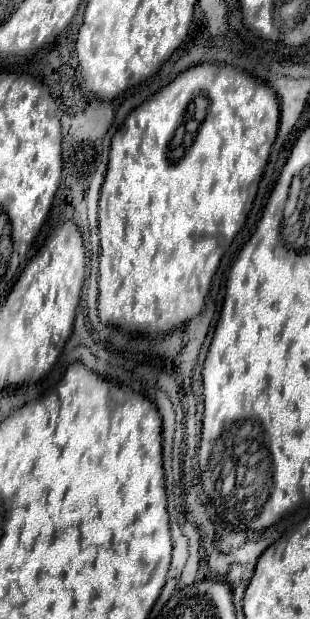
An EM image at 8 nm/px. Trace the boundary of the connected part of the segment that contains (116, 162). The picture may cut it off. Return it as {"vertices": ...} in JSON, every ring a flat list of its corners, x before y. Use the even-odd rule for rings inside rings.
{"vertices":[[206,62,188,68,172,84,164,86,158,94,154,94,150,100,146,100,144,104,140,104,138,108,134,108,128,114,122,128,112,138,110,162,108,162,106,178,104,178,102,192,100,192,100,206,98,206,98,216,100,216,98,228,100,228,100,246,102,246,100,272,98,272,98,314,104,324,124,328,128,332,140,332,140,334,154,338,156,334,174,332,176,328,180,328,182,324,186,324,188,320,192,320,194,316,198,316,202,312,204,300,206,300,210,286,212,286,212,276,216,274,224,252,232,244,232,238,240,232,240,228,246,222,246,216,252,208,260,178,264,174,272,144,278,134,278,122,280,122,280,102,278,102,276,92,272,92,270,86,256,82,256,78,252,78,244,70,236,72,230,66,220,68,216,64,206,64],[186,114,190,114,192,120,186,120],[180,126,184,126,188,136,192,138,190,146,172,146,172,136]]}

